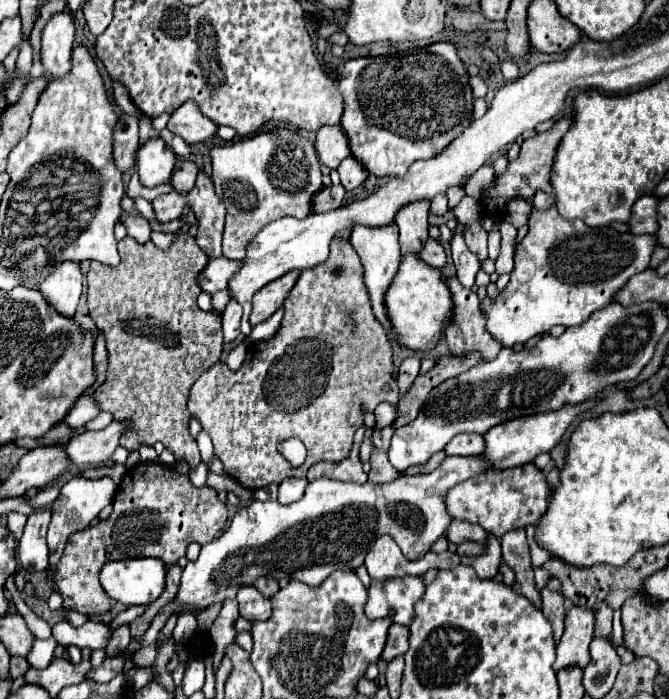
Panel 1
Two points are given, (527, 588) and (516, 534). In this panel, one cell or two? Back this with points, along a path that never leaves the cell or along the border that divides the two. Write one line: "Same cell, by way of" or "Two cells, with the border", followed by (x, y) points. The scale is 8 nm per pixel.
Same cell, by way of (525, 561)

